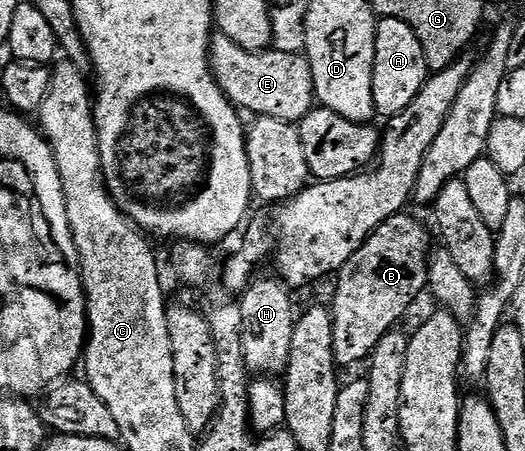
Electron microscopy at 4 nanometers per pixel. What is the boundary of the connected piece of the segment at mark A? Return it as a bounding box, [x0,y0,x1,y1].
[372,18,429,116]

